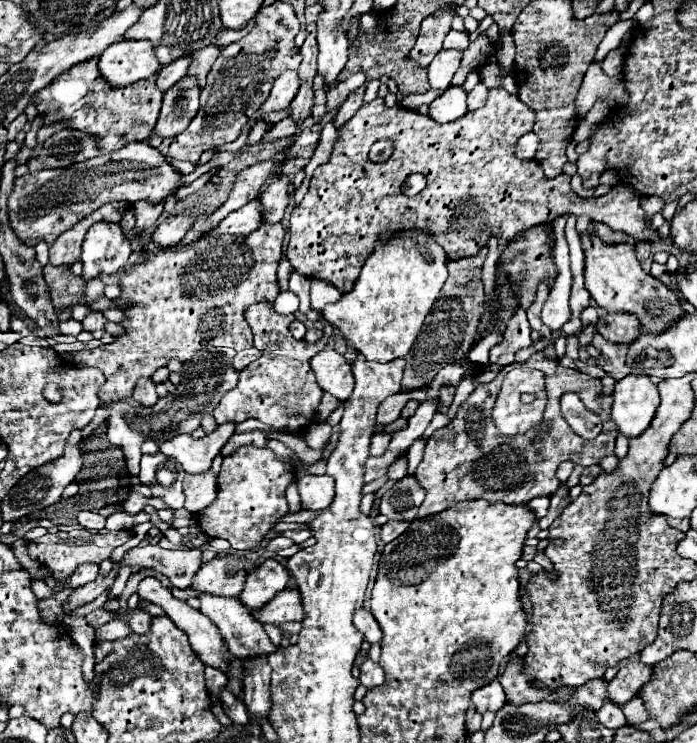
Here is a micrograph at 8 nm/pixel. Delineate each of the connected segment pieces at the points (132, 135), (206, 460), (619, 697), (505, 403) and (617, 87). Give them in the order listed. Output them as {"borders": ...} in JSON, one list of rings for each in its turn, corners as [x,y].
{"borders":[[[[92,57],[74,65],[68,73],[62,73],[56,79],[58,83],[40,89],[32,97],[38,113],[44,115],[44,123],[68,121],[70,129],[98,135],[98,147],[102,151],[118,151],[126,143],[146,141],[156,125],[164,93],[154,85],[154,79],[144,79],[122,89],[104,89],[102,77],[96,75],[96,63],[98,57]]],[[[224,423],[202,439],[194,439],[192,435],[176,435],[160,443],[160,451],[174,457],[186,473],[204,473],[210,469],[212,459],[220,453],[232,433],[234,425]]],[[[626,661],[618,669],[616,677],[608,683],[610,701],[624,705],[626,701],[630,701],[634,695],[640,693],[642,685],[646,685],[650,677],[652,677],[650,665],[642,665],[642,661]]],[[[520,367],[512,369],[512,371],[508,371],[504,385],[502,385],[502,391],[496,399],[492,421],[502,435],[522,435],[528,429],[540,425],[542,413],[544,413],[542,403],[546,405],[544,375],[540,371],[534,371],[534,369],[520,369]]],[[[592,61],[576,97],[578,116],[584,117],[599,97],[606,99],[610,107],[620,107],[626,101],[626,89],[620,77],[608,77],[602,71],[602,63]]]]}

